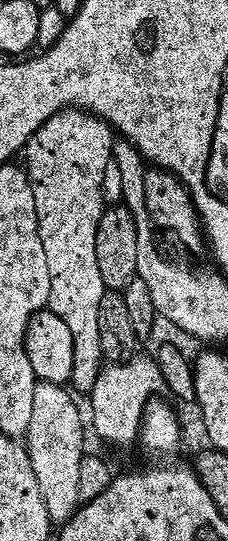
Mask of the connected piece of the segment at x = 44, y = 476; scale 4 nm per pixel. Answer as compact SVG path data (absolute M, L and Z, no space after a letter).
M39 382L36 385L36 393L32 400L32 425L28 429L28 433L24 436L24 446L27 451L30 452L30 460L32 461L32 469L36 473L36 485L40 485L40 497L44 497L44 509L48 509L48 517L51 524L65 525L70 522L70 519L79 509L81 497L80 497L80 465L82 464L84 456L87 454L88 448L86 448L86 431L88 435L88 427L82 424L82 415L84 419L84 411L78 408L78 403L69 395L67 388L60 384L50 384Z

